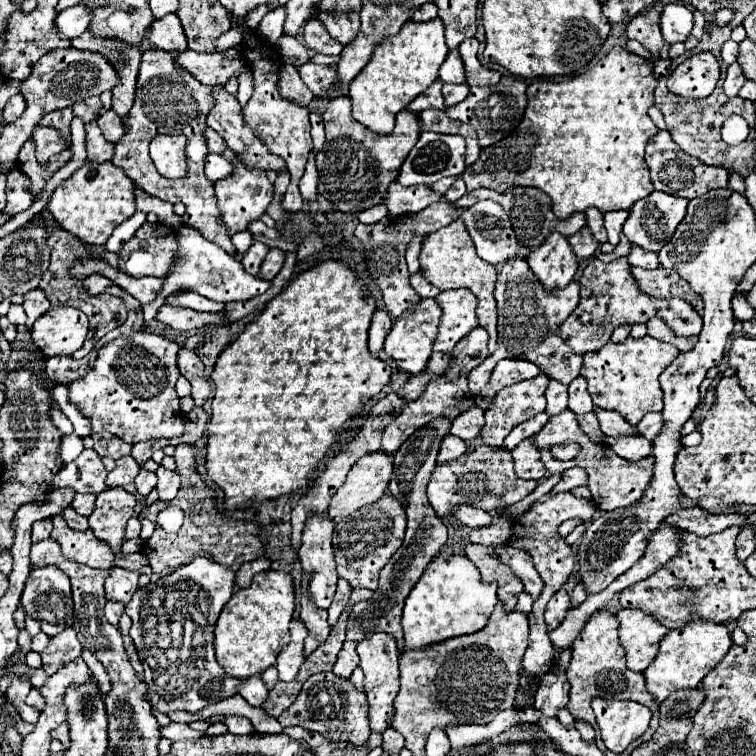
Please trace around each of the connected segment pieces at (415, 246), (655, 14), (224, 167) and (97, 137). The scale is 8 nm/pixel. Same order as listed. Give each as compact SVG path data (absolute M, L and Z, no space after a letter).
M416 238L408 244L408 250L406 250L406 262L408 262L408 272L410 274L416 274L416 270L420 270L420 264L418 264L418 254L420 254L420 244L422 240Z
M658 2L648 10L640 12L626 26L628 38L638 40L652 54L652 60L658 58L660 48L664 46L664 38L660 34L660 12L662 12L662 4Z
M210 152L210 154L206 156L204 172L206 172L206 178L208 178L210 182L214 182L214 180L220 180L220 178L226 178L228 174L232 174L232 164L230 164L228 160L224 160L220 154Z
M96 122L86 124L86 150L88 150L88 160L92 162L104 162L110 160L114 154L114 144L110 144Z

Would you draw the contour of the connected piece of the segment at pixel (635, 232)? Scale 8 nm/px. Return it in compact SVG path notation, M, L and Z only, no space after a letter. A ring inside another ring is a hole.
M652 192L632 206L624 224L624 234L632 244L650 252L658 252L682 222L686 206L686 198Z

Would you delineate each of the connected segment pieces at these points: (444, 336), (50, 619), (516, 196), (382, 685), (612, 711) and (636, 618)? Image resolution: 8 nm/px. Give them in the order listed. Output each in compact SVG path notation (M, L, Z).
M466 288L440 292L434 300L442 308L440 332L434 342L434 350L448 354L470 330L478 326L478 318L474 312L478 302L476 296Z
M44 566L44 568L32 568L32 574L28 576L28 582L24 586L20 606L24 608L26 616L32 616L40 622L40 628L48 636L56 636L62 630L72 626L72 588L70 578L58 568L58 566Z
M478 188L478 190L466 192L460 200L450 202L450 204L456 206L456 208L468 208L468 206L476 204L478 200L486 200L486 198L488 198L488 200L496 200L496 202L504 208L504 212L508 214L508 218L510 218L510 222L512 222L512 230L514 230L516 238L520 238L520 244L526 246L528 250L538 248L538 246L548 238L548 234L552 234L552 232L560 232L562 236L568 238L568 236L572 236L574 232L578 232L578 230L586 224L586 216L584 216L584 214L572 214L572 216L566 218L566 220L558 220L558 218L554 216L554 212L552 212L550 198L548 198L544 192L540 192L538 188L512 188L512 190L508 190L508 192L502 192L502 194L498 194L498 192L494 192L494 190Z
M376 633L368 637L368 640L360 642L356 651L360 659L359 666L364 670L364 692L370 704L370 730L382 734L386 728L390 728L392 714L394 714L394 698L400 690L396 640L391 634Z
M592 698L592 710L610 752L624 752L632 740L648 730L652 718L652 712L646 706L628 700Z
M632 608L616 612L616 618L620 622L620 644L626 650L628 668L634 672L642 672L644 666L648 666L656 656L658 642L668 632L668 628L656 622L656 618L652 618L650 614Z

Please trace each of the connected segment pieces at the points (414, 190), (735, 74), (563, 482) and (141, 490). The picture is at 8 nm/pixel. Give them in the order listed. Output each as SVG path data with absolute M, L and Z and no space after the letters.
M392 182L384 194L384 206L388 208L390 216L402 216L402 214L414 214L424 210L424 206L430 206L432 202L438 202L442 196L432 192L428 186L400 186L398 182Z
M738 62L730 64L730 66L726 68L726 82L724 82L724 92L726 92L728 96L736 96L736 94L738 94L738 90L742 88L744 80L746 80L746 78L744 78L744 74L742 74L742 70L740 70Z
M570 468L570 470L566 470L566 472L562 474L560 482L558 482L558 484L556 484L556 486L550 490L550 494L570 492L572 488L586 484L586 480L588 480L588 476L586 476L586 472L584 472L582 468Z
M140 468L138 476L136 476L136 488L138 488L138 494L142 496L148 496L148 492L156 486L156 474L154 472L148 472L144 468Z

